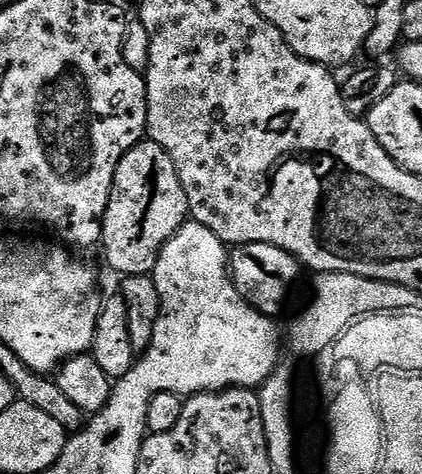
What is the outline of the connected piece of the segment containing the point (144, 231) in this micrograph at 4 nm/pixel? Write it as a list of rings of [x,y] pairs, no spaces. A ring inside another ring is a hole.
[[[151,139],[139,141],[118,163],[110,203],[104,216],[102,250],[108,265],[124,277],[142,277],[153,272],[163,247],[189,220],[188,200],[178,179],[174,159]]]

